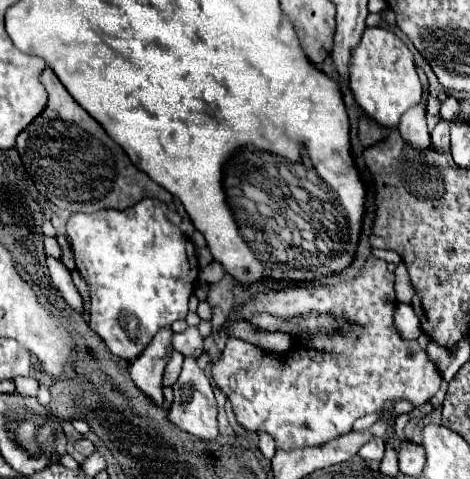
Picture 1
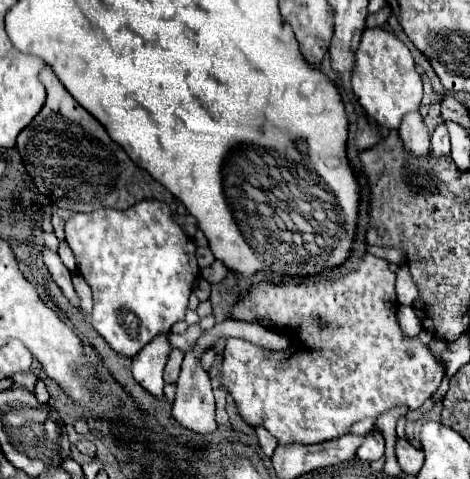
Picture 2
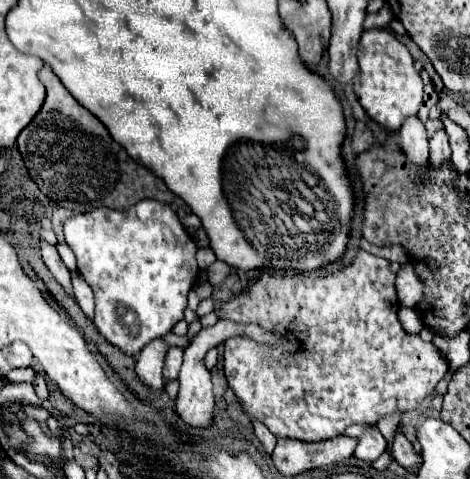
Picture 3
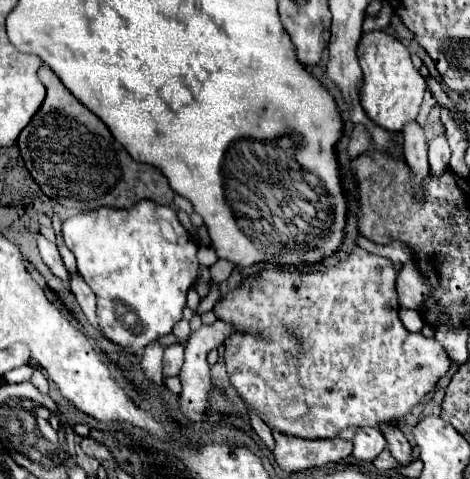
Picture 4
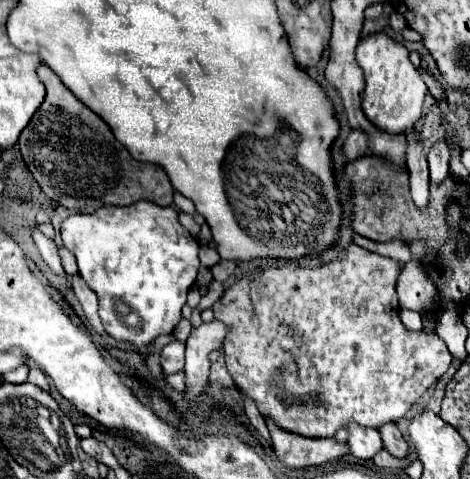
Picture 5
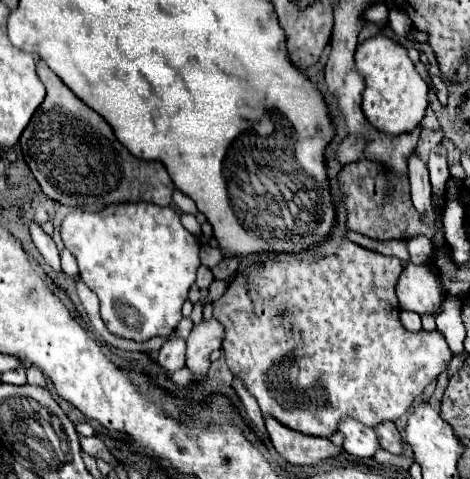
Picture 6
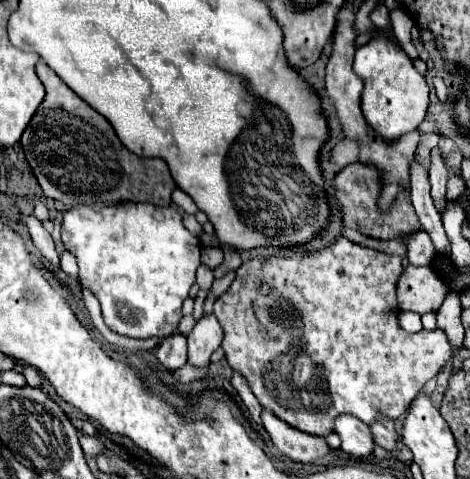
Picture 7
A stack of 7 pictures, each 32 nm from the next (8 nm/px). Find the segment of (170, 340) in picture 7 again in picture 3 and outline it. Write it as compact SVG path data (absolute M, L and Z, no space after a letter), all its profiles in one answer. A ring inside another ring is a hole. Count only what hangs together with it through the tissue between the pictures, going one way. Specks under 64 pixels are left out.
M170 346L166 352L166 360L164 360L164 378L172 380L178 378L180 366L182 366L182 356L184 356L184 348L180 346Z

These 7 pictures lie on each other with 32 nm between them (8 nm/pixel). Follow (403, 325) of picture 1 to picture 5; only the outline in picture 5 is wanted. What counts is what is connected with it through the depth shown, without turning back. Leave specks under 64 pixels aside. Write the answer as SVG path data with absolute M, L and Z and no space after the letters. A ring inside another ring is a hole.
M402 310L400 320L408 330L422 330L422 316L412 310Z

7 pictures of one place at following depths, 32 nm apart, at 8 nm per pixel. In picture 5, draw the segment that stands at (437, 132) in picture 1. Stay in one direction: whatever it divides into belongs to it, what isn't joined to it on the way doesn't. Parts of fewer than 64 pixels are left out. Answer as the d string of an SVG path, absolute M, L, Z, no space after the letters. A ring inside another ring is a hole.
M446 140L436 142L430 152L428 152L428 166L430 166L430 182L440 184L448 178L448 160L450 160L450 150Z

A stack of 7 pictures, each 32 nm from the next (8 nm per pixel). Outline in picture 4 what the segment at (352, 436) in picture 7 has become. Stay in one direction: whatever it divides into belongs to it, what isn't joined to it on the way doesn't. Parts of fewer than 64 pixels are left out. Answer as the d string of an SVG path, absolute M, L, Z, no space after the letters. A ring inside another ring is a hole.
M356 428L352 442L354 442L352 454L358 460L374 460L386 446L380 428Z

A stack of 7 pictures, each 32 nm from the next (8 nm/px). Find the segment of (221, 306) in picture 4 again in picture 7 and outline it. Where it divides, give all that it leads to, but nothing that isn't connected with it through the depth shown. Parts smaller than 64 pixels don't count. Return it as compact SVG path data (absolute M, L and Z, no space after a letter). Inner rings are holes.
M338 236L334 240L334 244L330 244L328 248L322 250L314 250L314 252L302 252L296 250L292 254L282 254L282 256L256 256L246 260L238 270L236 270L236 280L232 282L232 286L216 300L214 304L214 316L218 318L218 322L224 328L224 342L222 348L226 352L226 360L232 366L232 370L238 370L250 384L254 396L258 398L258 402L262 404L262 408L272 410L276 416L280 416L284 422L288 422L290 426L308 432L308 434L316 434L316 436L326 436L332 432L332 422L336 416L340 414L354 414L358 416L362 422L370 424L376 414L384 414L392 420L396 420L398 416L402 416L410 402L420 394L420 390L424 388L424 384L434 378L442 366L446 364L446 360L450 358L450 344L446 338L444 330L424 330L420 332L420 336L414 334L406 334L400 326L398 326L398 304L396 304L396 280L402 274L402 264L400 264L400 256L394 254L384 254L372 248L364 248L358 246L350 240L346 240L344 236Z

